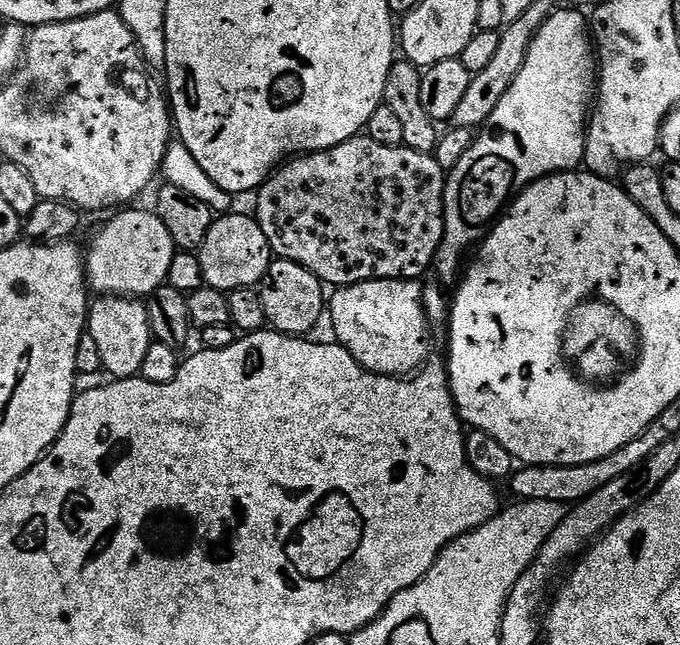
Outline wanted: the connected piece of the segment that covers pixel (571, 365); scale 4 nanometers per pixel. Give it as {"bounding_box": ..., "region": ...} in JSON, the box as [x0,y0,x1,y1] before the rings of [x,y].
{"bounding_box":[560,288,644,392],"region":[[[600,288],[584,292],[584,296],[564,312],[560,364],[564,364],[564,372],[568,372],[576,384],[584,384],[584,388],[592,388],[592,392],[612,392],[612,388],[620,388],[620,384],[640,368],[640,360],[644,360],[644,332],[640,332],[636,316],[628,316],[628,312],[624,312],[616,300],[608,300]]]}

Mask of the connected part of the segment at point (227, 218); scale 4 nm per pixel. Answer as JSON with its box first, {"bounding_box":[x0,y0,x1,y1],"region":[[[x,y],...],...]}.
{"bounding_box":[198,211,274,294],"region":[[[236,211],[217,215],[198,249],[205,285],[225,294],[239,288],[256,288],[274,259],[270,242],[266,242],[255,215],[243,216]]]}

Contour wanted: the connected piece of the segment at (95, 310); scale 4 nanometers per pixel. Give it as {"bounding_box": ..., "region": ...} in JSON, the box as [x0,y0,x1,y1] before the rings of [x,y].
{"bounding_box":[86,296,154,380],"region":[[[106,296],[91,301],[88,309],[88,322],[86,334],[94,338],[94,343],[98,346],[98,354],[102,354],[102,369],[109,377],[118,380],[127,380],[135,377],[142,366],[142,358],[146,358],[146,350],[154,343],[152,327],[148,321],[148,309],[139,299],[127,296]]]}

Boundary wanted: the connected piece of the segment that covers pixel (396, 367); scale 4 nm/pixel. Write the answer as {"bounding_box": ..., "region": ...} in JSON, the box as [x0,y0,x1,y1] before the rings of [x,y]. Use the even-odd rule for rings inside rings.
{"bounding_box":[330,280,430,377],"region":[[[367,280],[336,288],[330,296],[332,332],[340,344],[367,372],[379,376],[407,377],[415,373],[429,359],[428,331],[430,325],[424,315],[424,289],[420,280]]]}

